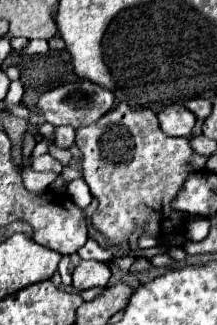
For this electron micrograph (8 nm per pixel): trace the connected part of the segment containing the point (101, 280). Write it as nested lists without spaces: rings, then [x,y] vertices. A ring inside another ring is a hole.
[[[80,261],[80,265],[72,273],[72,285],[78,291],[90,287],[106,287],[108,279],[110,279],[110,267],[108,263],[100,261]]]

